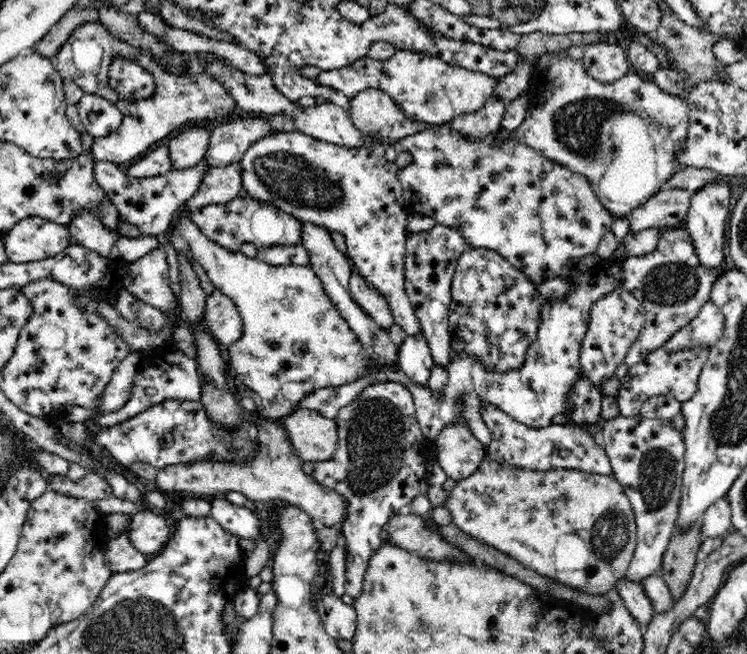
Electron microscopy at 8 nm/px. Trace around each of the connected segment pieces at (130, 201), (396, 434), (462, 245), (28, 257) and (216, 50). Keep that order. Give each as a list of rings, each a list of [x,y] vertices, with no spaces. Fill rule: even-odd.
[[[96,162],[94,168],[94,178],[100,184],[102,190],[106,190],[110,202],[116,206],[118,214],[126,220],[132,222],[134,226],[138,226],[140,232],[150,234],[154,238],[166,238],[168,232],[172,230],[174,218],[178,216],[178,210],[184,210],[184,204],[188,198],[192,198],[202,184],[204,172],[210,166],[204,162],[200,162],[194,168],[188,170],[172,170],[164,176],[156,176],[156,178],[128,178],[126,172],[118,170],[116,164],[112,162]]]
[[[398,382],[366,386],[362,394],[340,410],[336,424],[340,436],[336,458],[318,464],[306,462],[304,472],[348,502],[348,514],[344,520],[344,536],[348,540],[346,594],[358,598],[368,562],[384,544],[382,536],[390,516],[406,510],[426,486],[426,458],[430,444],[418,426],[416,404],[410,388]]]
[[[438,224],[428,232],[414,232],[406,240],[406,256],[404,256],[406,292],[420,320],[424,332],[422,336],[430,346],[434,364],[442,366],[444,370],[448,370],[450,366],[450,352],[452,352],[452,334],[450,334],[450,320],[448,320],[450,304],[452,304],[452,282],[454,282],[458,260],[466,250],[468,246],[460,230],[444,224]]]
[[[38,216],[22,220],[4,238],[8,262],[46,260],[64,252],[72,244],[74,240],[68,226],[46,222]]]
[[[166,26],[166,42],[184,54],[186,52],[204,52],[204,54],[220,56],[230,64],[230,68],[234,68],[242,74],[248,74],[248,76],[264,76],[266,74],[266,70],[260,66],[260,58],[254,52],[250,52],[238,44],[226,42],[226,40],[216,40],[216,38],[200,36],[200,34],[188,32],[188,30]]]

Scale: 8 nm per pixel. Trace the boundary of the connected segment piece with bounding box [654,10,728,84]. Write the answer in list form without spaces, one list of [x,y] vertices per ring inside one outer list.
[[[662,10],[662,22],[660,22],[658,30],[654,32],[654,36],[656,36],[658,42],[664,44],[664,48],[674,58],[674,62],[672,62],[674,68],[678,68],[684,74],[694,74],[700,82],[724,82],[726,84],[726,78],[728,78],[726,76],[726,68],[728,66],[724,62],[720,62],[720,60],[714,58],[712,44],[718,42],[718,40],[728,40],[728,38],[720,38],[720,36],[710,34],[708,30],[684,24],[680,18],[676,18],[674,14],[670,14],[668,10]]]

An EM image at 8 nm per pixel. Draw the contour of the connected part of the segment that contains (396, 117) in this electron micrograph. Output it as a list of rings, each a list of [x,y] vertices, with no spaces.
[[[368,88],[360,94],[356,94],[352,100],[350,100],[350,110],[348,110],[348,116],[350,120],[354,122],[354,126],[362,132],[364,140],[370,144],[372,140],[380,142],[380,144],[394,144],[402,138],[408,138],[408,136],[414,136],[418,132],[424,132],[424,130],[434,130],[438,124],[426,124],[426,122],[412,122],[408,120],[396,106],[396,102],[382,90],[378,88]]]

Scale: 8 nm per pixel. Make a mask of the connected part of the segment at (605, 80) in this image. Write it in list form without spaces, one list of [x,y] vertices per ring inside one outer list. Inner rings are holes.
[[[590,44],[584,48],[582,56],[582,70],[602,82],[602,84],[612,84],[626,74],[634,72],[626,54],[622,52],[620,46],[616,44]]]

